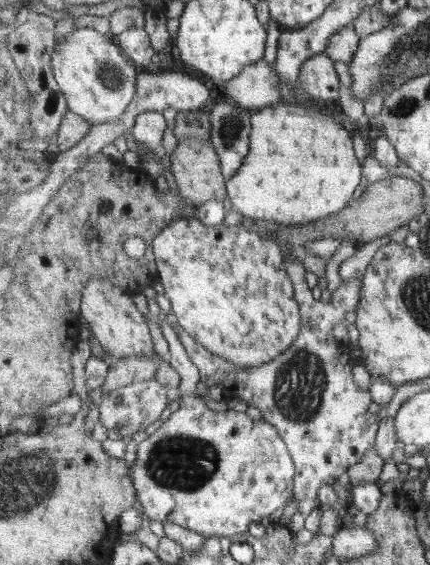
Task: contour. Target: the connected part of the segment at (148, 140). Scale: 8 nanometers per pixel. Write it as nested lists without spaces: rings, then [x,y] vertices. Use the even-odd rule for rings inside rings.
[[[146,111],[137,116],[136,124],[131,129],[135,141],[142,143],[151,151],[163,143],[167,129],[165,117],[158,111]]]

